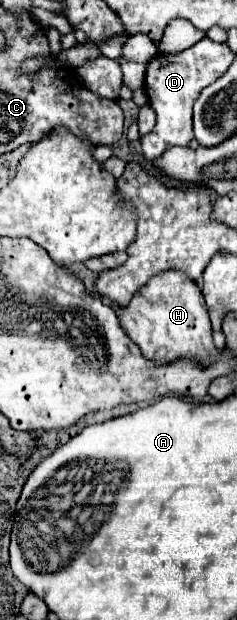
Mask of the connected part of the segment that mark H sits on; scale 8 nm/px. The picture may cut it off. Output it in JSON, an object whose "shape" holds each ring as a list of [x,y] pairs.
{"shape":[[[162,272],[154,276],[126,308],[116,308],[116,314],[122,328],[126,328],[126,334],[138,344],[142,354],[156,364],[194,360],[202,368],[208,368],[220,354],[212,342],[212,326],[204,296],[198,284],[186,278],[182,272]]]}

